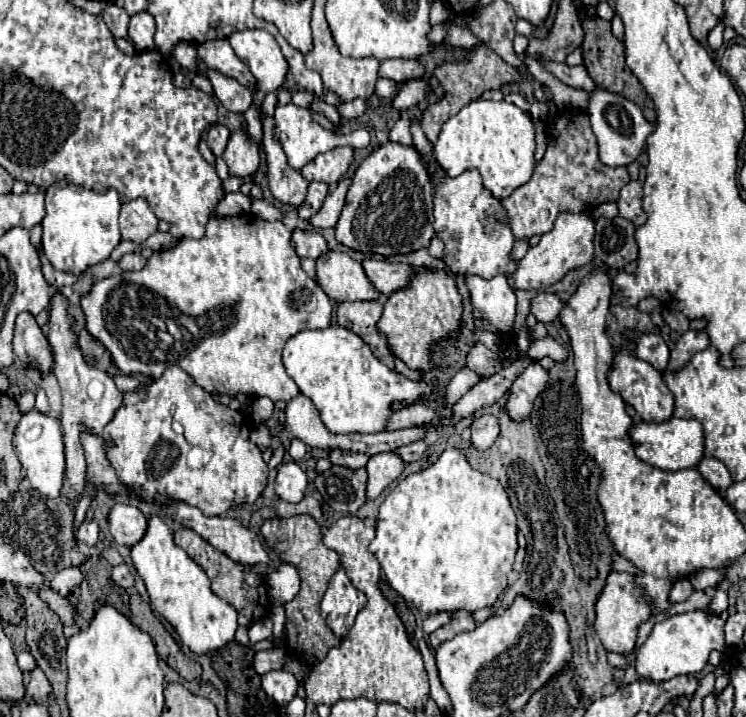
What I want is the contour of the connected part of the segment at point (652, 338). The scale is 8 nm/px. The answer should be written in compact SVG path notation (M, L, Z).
M647 332L647 334L639 336L635 356L639 360L649 362L655 370L663 372L667 362L669 362L669 348L667 348L665 340L657 332Z

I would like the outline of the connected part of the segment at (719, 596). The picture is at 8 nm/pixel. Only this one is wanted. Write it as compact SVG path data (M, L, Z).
M719 588L715 590L715 596L711 600L709 610L715 612L715 614L721 614L723 610L727 610L727 592L725 590L719 590Z

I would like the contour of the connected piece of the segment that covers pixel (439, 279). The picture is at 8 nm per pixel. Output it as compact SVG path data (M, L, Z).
M425 268L423 272L413 272L411 282L405 288L395 290L393 294L387 296L385 304L383 304L383 314L377 322L379 332L387 338L387 344L391 348L391 352L403 360L411 370L431 370L431 354L429 348L433 342L445 338L445 336L453 336L461 326L461 294L455 286L455 280L443 272L443 270L431 270Z

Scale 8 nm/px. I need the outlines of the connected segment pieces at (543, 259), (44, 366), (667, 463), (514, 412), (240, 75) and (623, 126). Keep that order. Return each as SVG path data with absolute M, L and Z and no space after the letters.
M559 214L551 232L543 234L537 246L531 246L513 272L513 290L541 290L559 282L569 270L587 264L593 258L593 220L587 214Z
M21 312L17 316L13 350L23 364L35 366L43 374L53 372L53 348L31 312Z
M671 418L667 422L659 424L647 424L643 420L637 420L631 430L633 446L637 458L643 462L665 470L665 472L677 472L683 468L697 468L703 450L705 450L705 436L703 436L703 424L697 420L683 420L683 418Z
M531 362L507 390L509 400L505 404L505 412L517 422L529 418L535 398L543 392L547 382L549 382L549 372L539 362Z
M227 38L207 40L207 42L197 44L197 56L201 62L205 62L207 68L217 70L229 78L235 78L241 84L243 84L243 80L247 80L247 76L251 76L249 68L237 58L237 54L229 46Z
M601 88L593 90L587 112L599 142L599 158L607 166L629 166L641 154L647 136L653 132L651 124L643 118L639 106L609 90L601 90Z

